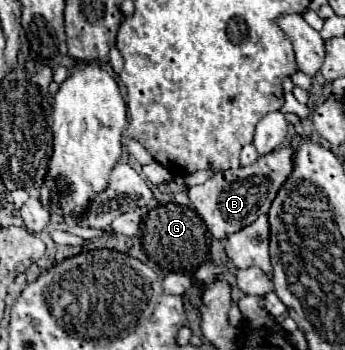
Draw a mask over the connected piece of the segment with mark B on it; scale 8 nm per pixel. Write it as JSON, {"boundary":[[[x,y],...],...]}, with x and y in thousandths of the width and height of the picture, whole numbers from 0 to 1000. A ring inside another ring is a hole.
{"boundary":[[[806,423],[771,446],[754,446],[730,474],[696,474],[684,486],[643,486],[603,509],[591,526],[551,531],[545,566],[562,600],[586,617],[614,680],[661,680],[667,669],[701,657],[725,634],[748,623],[748,611],[771,611],[783,600],[788,571],[800,566],[812,531],[852,486],[852,423]]]}

